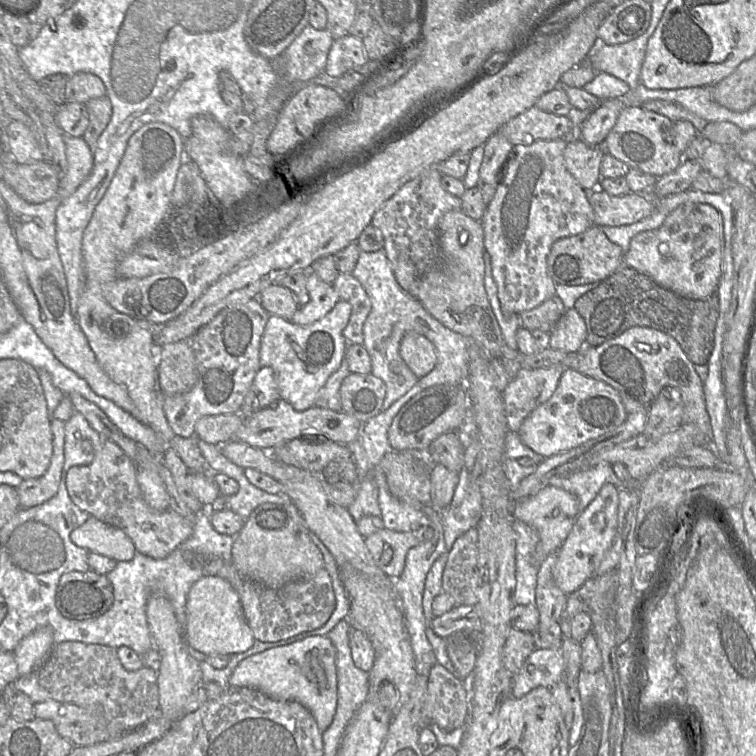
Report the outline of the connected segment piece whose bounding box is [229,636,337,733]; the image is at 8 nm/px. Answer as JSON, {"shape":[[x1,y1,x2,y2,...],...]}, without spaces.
{"shape":[[310,636,288,645,270,648,241,661,231,674,229,682,231,686,257,689,275,700,302,704,311,712,323,733,331,725,337,707,336,649,327,636]]}

